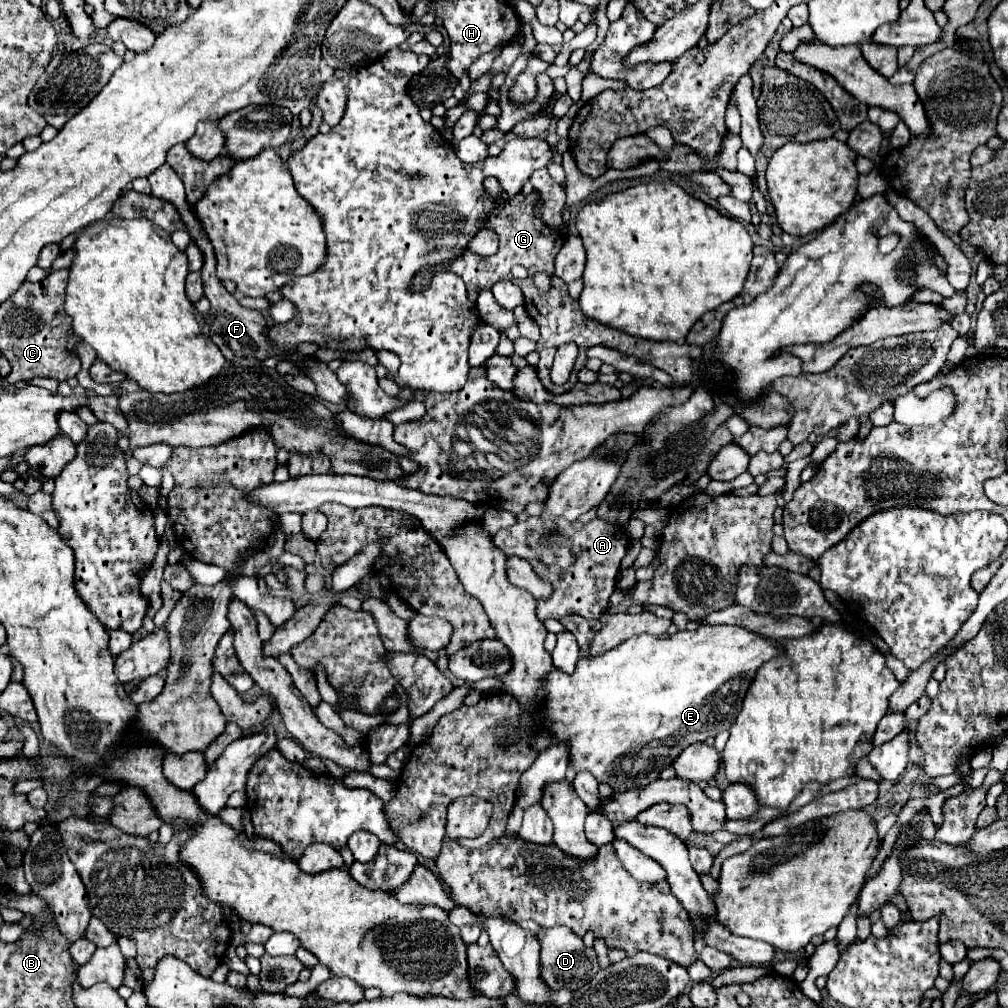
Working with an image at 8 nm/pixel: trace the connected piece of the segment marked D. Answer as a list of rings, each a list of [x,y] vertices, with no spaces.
[[[553,926],[551,930],[541,930],[539,940],[541,940],[541,974],[545,976],[549,988],[553,990],[565,988],[575,992],[577,988],[591,982],[591,978],[601,970],[597,952],[593,948],[587,948],[583,940],[577,934],[573,934],[567,926]]]

